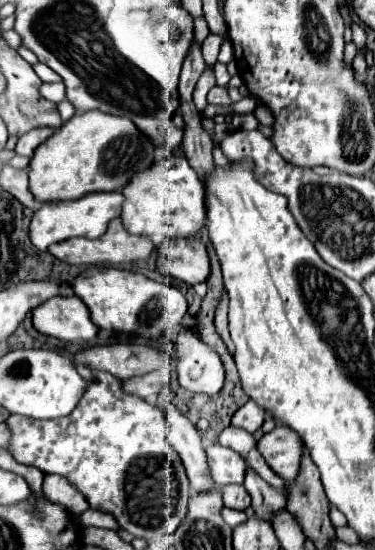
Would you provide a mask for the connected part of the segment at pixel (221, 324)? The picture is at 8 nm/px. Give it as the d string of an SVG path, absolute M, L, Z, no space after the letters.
M224 293L224 297L222 297L222 303L218 305L218 311L216 311L216 329L218 329L218 333L222 335L222 339L226 341L226 345L228 345L228 349L230 349L230 353L234 353L234 347L230 347L230 337L228 337L228 319L226 319L226 303L228 303L228 299L226 299L226 293Z

